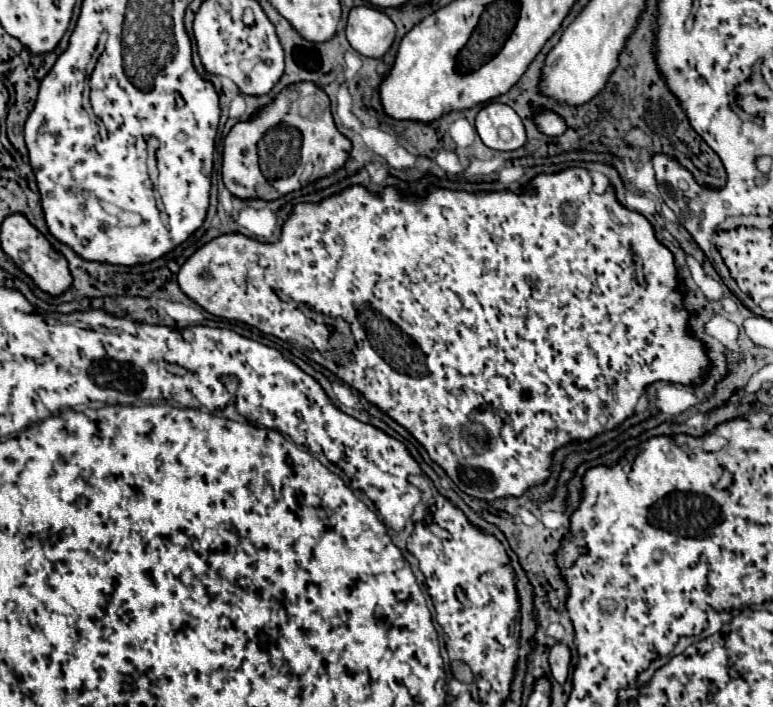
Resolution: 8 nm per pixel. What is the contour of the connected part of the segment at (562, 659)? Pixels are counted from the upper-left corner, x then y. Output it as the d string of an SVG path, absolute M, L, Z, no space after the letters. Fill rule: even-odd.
M555 644L551 648L551 654L549 654L549 664L551 664L551 676L557 680L557 682L565 682L567 680L567 674L569 674L569 660L571 660L571 652L565 644Z

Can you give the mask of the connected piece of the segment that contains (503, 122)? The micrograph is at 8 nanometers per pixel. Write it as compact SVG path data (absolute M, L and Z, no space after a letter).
M492 101L483 106L475 126L483 144L493 150L517 150L525 144L523 122L507 104Z

